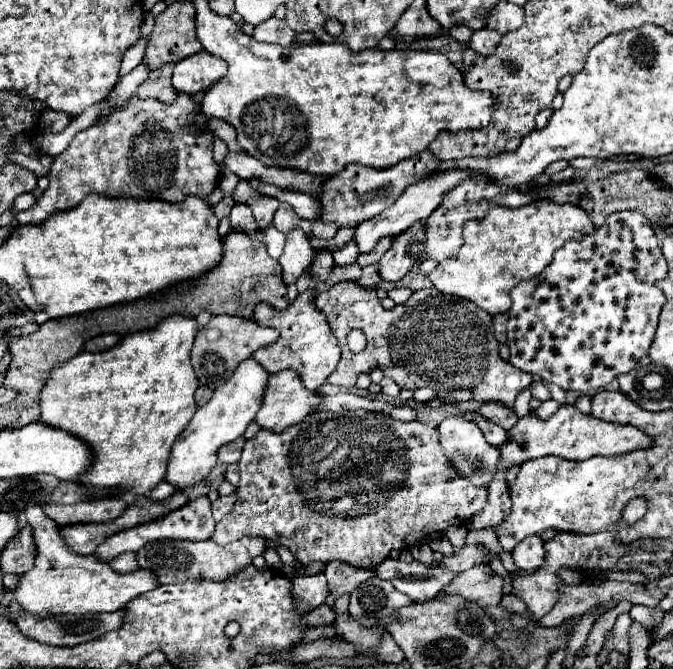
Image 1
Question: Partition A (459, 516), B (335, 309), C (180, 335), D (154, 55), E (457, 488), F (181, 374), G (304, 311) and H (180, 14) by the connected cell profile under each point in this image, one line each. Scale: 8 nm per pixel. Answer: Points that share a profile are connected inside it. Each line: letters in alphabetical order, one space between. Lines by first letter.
A E
B
C F
D H
G

